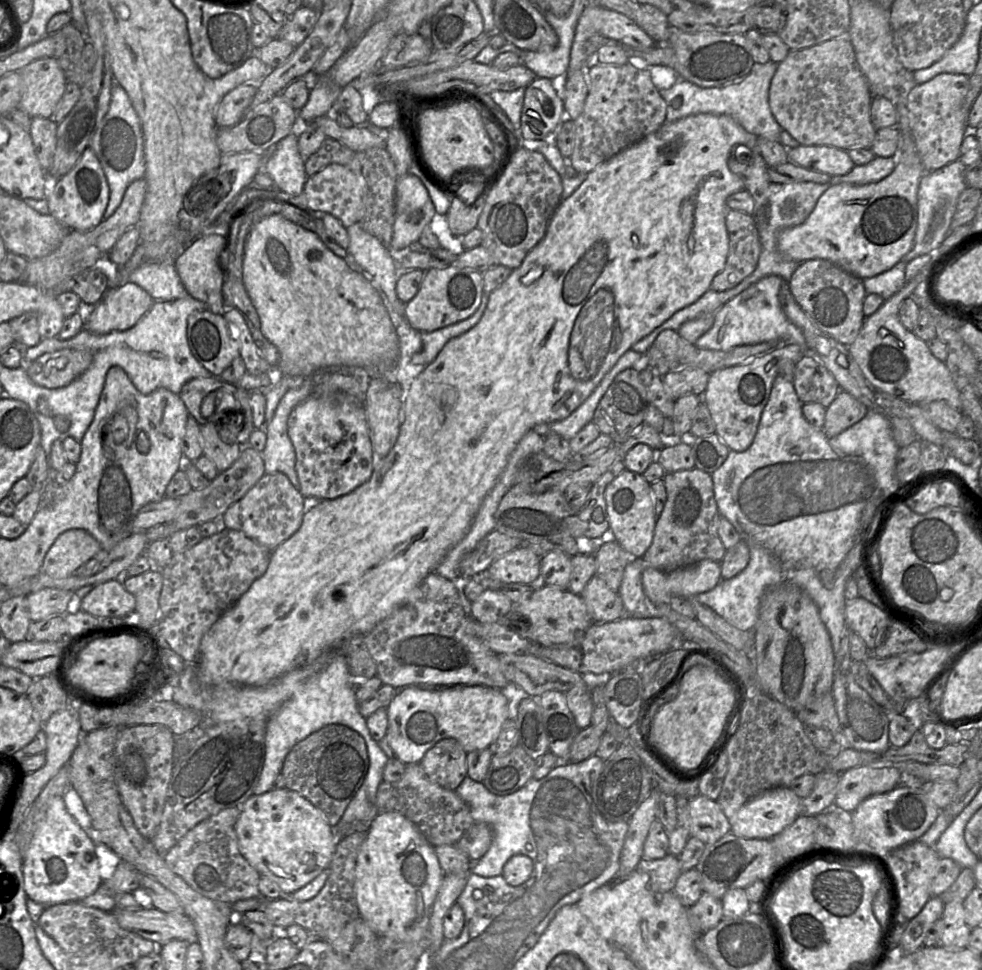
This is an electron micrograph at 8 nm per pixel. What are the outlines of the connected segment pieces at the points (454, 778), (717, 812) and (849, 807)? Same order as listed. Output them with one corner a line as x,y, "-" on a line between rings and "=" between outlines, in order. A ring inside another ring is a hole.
453,738
442,739
430,748
420,765
428,778
455,791
467,775
467,753
=
703,795
689,798
690,836
706,845
713,844
731,832
729,819
716,800
=
874,763
866,766
853,767
842,772
837,786
834,805
844,811
853,812
866,798
876,794
889,792
901,785
901,772
897,768
893,767
894,764
895,763

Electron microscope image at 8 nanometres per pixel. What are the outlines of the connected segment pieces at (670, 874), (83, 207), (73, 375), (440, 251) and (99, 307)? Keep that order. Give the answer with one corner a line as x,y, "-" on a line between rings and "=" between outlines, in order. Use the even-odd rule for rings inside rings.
670,853
661,859
642,859
635,870
648,874
650,888
654,892
673,891
681,874
678,856
=
88,146
76,165
63,177
54,180
48,177
51,185
50,192
47,191
49,214
70,230
87,232
97,227
104,219
103,215
108,205
110,191
106,176
91,146
=
62,349
44,353
22,367
37,385
49,389
65,387
82,375
92,364
88,350
=
418,241
394,253
394,260
400,271
420,269
425,272
433,268
446,268
456,257
444,247
427,249
=
135,283
111,286
103,299
86,314
85,327
97,335
125,331
150,310
155,300

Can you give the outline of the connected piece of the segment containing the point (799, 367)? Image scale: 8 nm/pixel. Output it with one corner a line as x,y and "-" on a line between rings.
804,355
796,364
793,379
793,387
799,400
805,403
819,403
827,408
840,391
840,387
833,375
814,356

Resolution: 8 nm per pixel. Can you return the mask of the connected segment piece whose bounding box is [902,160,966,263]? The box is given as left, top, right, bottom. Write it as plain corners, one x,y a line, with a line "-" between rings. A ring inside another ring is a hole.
956,160
937,170
926,172
919,184
917,202
917,229
912,249
902,258
906,263
914,258
934,252
949,232
960,194
966,188
966,166

